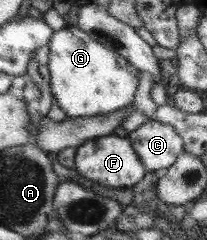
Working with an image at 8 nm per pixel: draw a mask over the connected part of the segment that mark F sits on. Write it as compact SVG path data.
M114 133L105 136L87 139L75 151L74 166L72 167L80 176L96 181L106 187L127 187L136 185L146 170L136 152L132 149L127 137L116 136Z

